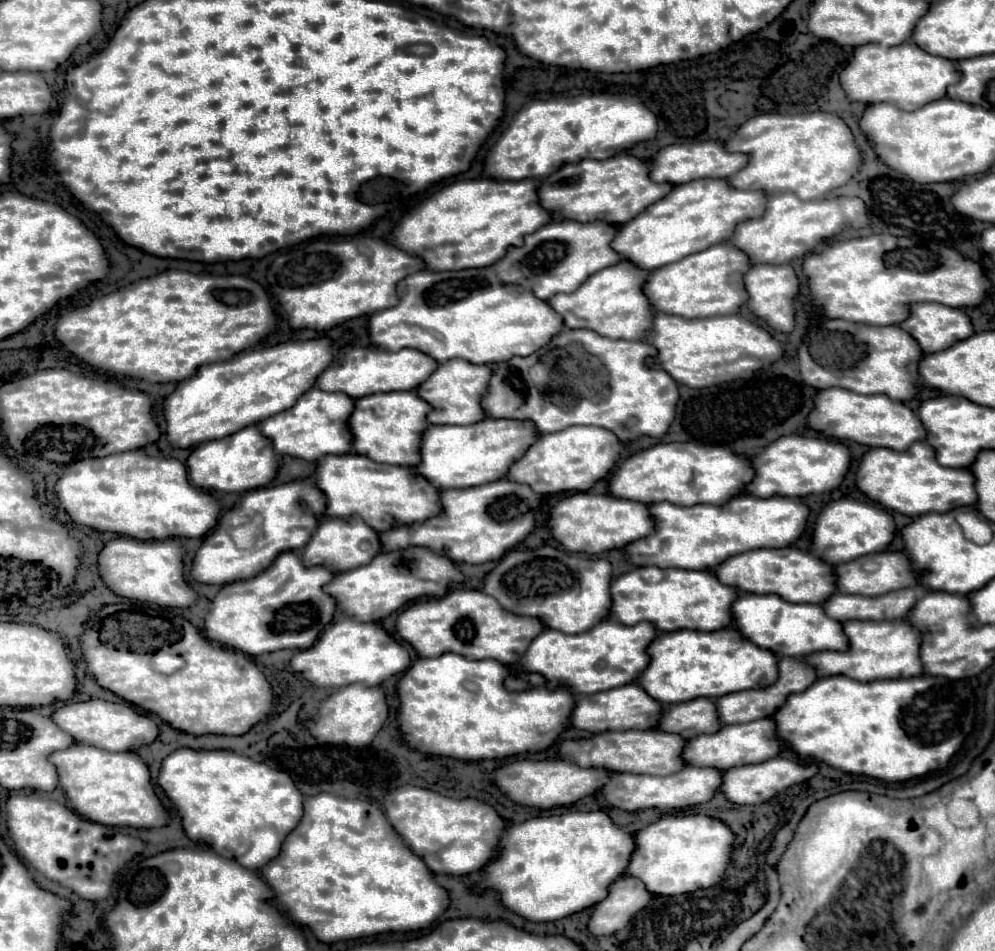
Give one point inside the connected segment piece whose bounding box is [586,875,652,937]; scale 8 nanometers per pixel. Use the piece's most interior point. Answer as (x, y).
(626, 896)

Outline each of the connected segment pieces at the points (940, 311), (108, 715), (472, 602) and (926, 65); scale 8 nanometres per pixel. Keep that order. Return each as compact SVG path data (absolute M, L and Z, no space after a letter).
M914 303L908 311L910 311L908 319L902 321L900 327L904 331L908 331L918 341L922 353L942 351L942 349L950 347L952 343L966 339L968 335L974 333L968 315L962 313L960 309L952 309L952 307L946 307L946 305L940 305L940 303Z
M92 699L84 703L68 703L52 713L54 723L70 733L76 743L86 743L104 751L130 751L142 743L152 743L158 735L158 727L144 715L138 715L126 703L108 703L102 699Z
M454 589L444 597L422 599L396 619L396 633L408 641L420 657L436 657L452 651L468 659L494 659L502 665L514 665L540 631L544 631L540 619L512 615L504 611L496 599L476 589Z
M912 41L896 47L880 47L874 43L856 47L852 59L840 71L840 87L852 101L860 103L892 103L902 111L916 111L924 103L946 97L946 87L960 79L956 75L954 63L928 55Z

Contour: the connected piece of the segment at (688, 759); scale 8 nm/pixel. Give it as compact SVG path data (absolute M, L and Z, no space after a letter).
M758 719L752 723L736 723L724 725L720 731L710 735L698 735L684 743L682 759L686 765L696 767L714 767L718 771L726 771L728 767L748 765L748 763L762 763L764 759L772 759L780 753L784 745L776 739L774 721L772 719Z

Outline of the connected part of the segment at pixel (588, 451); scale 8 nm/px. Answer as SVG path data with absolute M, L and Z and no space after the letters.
M568 427L558 433L548 433L538 437L528 451L516 459L506 479L522 485L530 485L534 493L550 495L560 491L588 491L598 479L606 477L618 459L622 443L610 431L602 427Z

